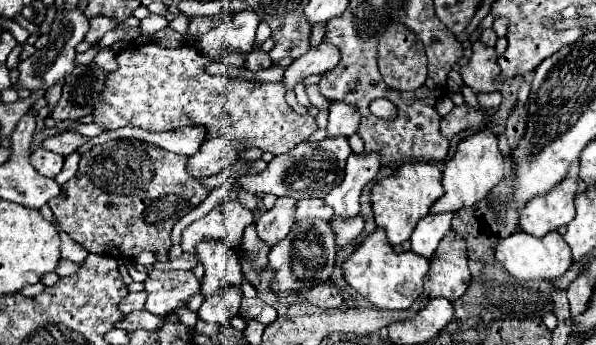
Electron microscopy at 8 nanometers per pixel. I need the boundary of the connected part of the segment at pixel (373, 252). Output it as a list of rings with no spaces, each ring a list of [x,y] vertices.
[[[375,228],[343,262],[343,278],[351,288],[363,294],[375,308],[405,310],[409,308],[423,292],[423,278],[429,270],[429,260],[415,256],[415,252],[397,252],[391,248],[385,230]]]

